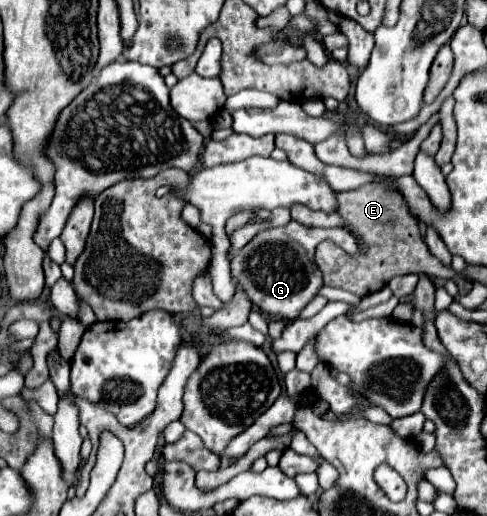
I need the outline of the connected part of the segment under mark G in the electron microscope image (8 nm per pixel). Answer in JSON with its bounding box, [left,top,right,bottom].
[231,220,357,320]

